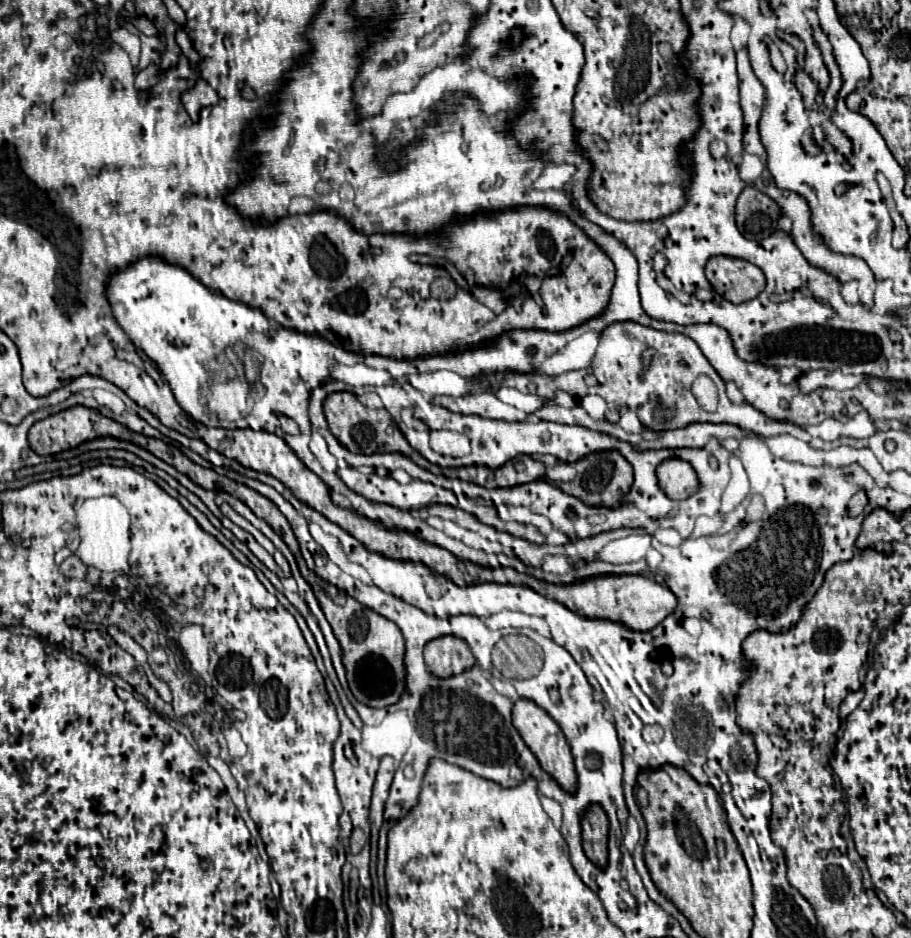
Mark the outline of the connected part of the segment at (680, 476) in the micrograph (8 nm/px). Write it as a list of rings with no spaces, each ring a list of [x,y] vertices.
[[[680,458],[664,460],[656,468],[656,476],[658,476],[662,492],[672,500],[690,498],[700,488],[700,482],[698,482],[694,468]]]

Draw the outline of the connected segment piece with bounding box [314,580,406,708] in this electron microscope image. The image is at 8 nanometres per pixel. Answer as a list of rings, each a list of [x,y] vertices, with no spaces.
[[[320,580],[320,590],[314,590],[314,594],[342,646],[348,684],[354,696],[372,708],[384,708],[398,702],[406,686],[404,638],[400,634],[400,628],[392,620],[376,614],[374,610],[366,608],[324,580]]]

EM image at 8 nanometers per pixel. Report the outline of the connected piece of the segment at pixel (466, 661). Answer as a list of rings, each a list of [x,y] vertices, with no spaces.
[[[438,636],[424,646],[424,660],[432,674],[448,678],[448,674],[460,674],[474,666],[474,656],[466,640],[456,636]]]

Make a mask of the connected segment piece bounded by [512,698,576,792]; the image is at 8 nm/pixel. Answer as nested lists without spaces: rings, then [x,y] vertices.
[[[518,698],[514,702],[512,708],[512,724],[516,726],[516,730],[520,732],[520,736],[524,738],[524,742],[530,746],[530,750],[536,754],[540,766],[568,792],[576,790],[576,770],[574,770],[574,760],[572,760],[572,752],[570,746],[566,742],[566,736],[562,732],[562,728],[550,718],[550,714],[546,710],[542,710],[536,702],[526,700],[526,698]]]

